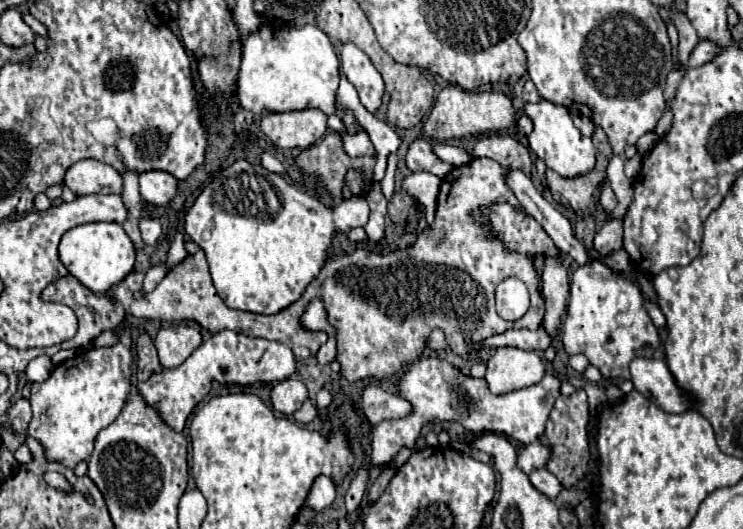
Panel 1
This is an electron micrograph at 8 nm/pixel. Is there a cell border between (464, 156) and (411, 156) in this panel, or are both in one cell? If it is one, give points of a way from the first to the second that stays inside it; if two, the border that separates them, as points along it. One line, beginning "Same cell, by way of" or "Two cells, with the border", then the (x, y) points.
Two cells, with the border (434, 142), (434, 153), (436, 153), (436, 155), (442, 161), (446, 161), (446, 163), (452, 164), (454, 165), (454, 167)

